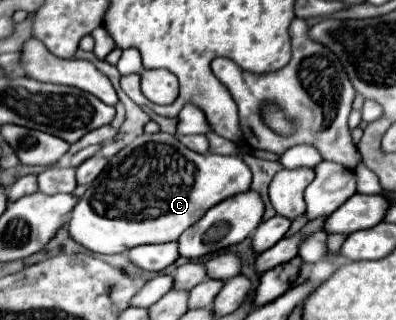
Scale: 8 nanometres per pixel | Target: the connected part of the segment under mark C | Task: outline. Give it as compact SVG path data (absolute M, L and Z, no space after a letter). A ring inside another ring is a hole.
M155 133L141 135L127 143L117 155L113 155L101 175L89 185L81 201L67 217L71 237L93 253L123 253L137 245L177 241L179 235L197 223L207 209L221 203L223 199L247 191L251 187L251 169L239 155L213 155L195 153L179 143L175 135Z

